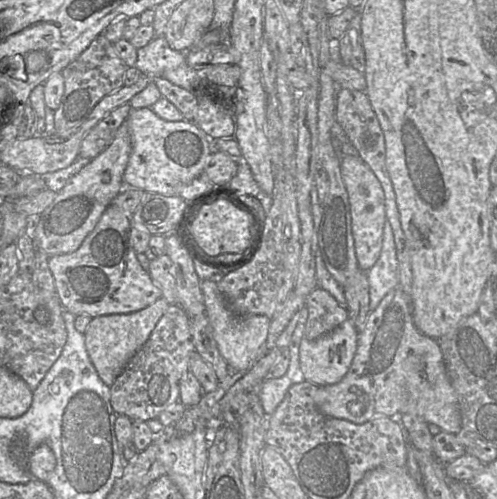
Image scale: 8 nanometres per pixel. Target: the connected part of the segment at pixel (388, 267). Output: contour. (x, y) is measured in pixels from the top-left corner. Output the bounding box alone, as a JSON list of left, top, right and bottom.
[366,223,400,311]

